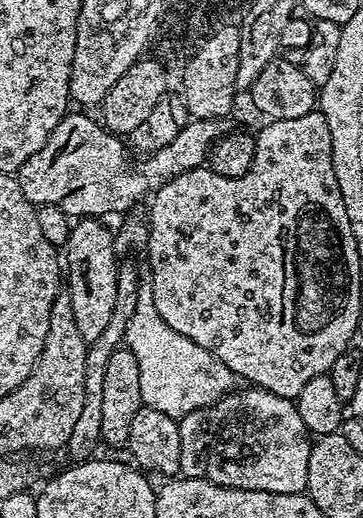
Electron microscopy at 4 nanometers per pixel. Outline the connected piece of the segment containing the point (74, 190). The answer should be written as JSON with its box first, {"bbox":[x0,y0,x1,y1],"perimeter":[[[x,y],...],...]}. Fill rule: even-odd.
{"bbox":[16,111,232,218],"perimeter":[[[74,111],[58,123],[56,130],[52,130],[48,142],[44,142],[44,146],[40,146],[40,150],[36,150],[36,154],[32,154],[32,158],[28,158],[28,162],[24,162],[24,166],[16,173],[20,190],[24,190],[24,198],[28,198],[30,204],[60,206],[60,210],[64,210],[71,218],[106,218],[109,212],[126,214],[137,209],[142,199],[145,201],[147,197],[157,192],[159,186],[167,180],[193,168],[203,167],[207,163],[212,146],[232,128],[232,124],[229,124],[231,121],[226,118],[221,120],[191,119],[184,126],[184,130],[180,130],[180,134],[176,134],[176,138],[168,142],[168,146],[149,153],[145,158],[134,158],[138,160],[130,161],[131,153],[127,145],[115,133],[108,131],[95,117],[94,121],[92,117],[85,116],[82,113],[85,111]]]}

